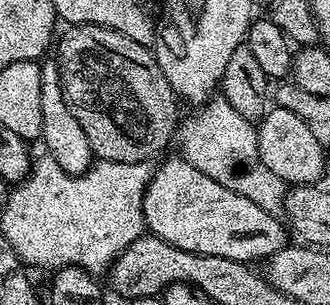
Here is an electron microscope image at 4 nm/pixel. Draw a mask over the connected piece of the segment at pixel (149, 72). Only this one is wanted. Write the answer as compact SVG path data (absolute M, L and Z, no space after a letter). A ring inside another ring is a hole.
M72 24L65 30L55 43L54 61L60 70L66 108L82 124L93 155L106 162L152 160L159 150L167 148L178 130L178 95L162 76L155 53L108 26Z

